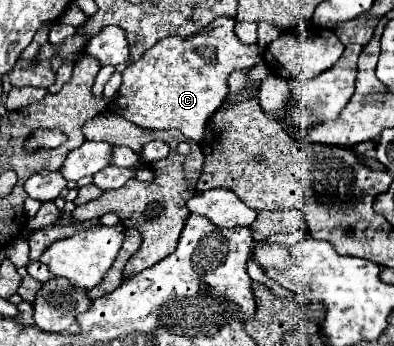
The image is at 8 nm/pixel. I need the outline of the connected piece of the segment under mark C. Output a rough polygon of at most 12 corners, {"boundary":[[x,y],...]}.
{"boundary":[[234,18],[169,36],[122,72],[114,112],[202,140],[234,68]]}

